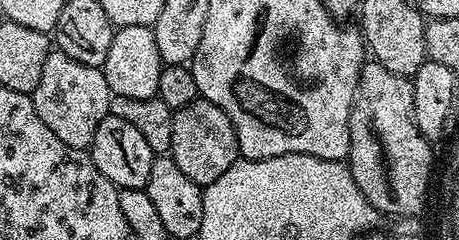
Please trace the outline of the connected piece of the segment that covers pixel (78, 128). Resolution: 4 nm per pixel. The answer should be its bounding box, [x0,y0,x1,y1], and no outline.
[32,49,111,149]

